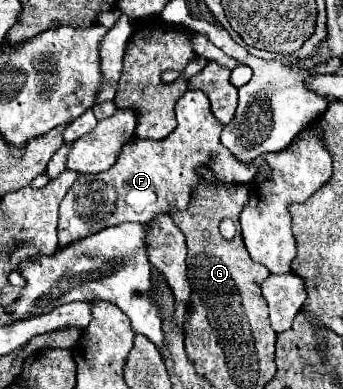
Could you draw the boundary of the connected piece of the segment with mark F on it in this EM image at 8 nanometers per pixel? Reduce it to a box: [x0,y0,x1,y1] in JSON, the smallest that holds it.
[59,90,255,246]

